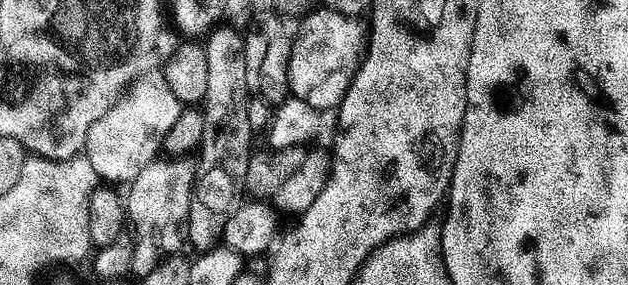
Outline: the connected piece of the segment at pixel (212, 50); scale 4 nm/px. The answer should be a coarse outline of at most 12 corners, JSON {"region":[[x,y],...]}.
{"region":[[241,30],[204,39],[202,160],[187,240],[219,246],[242,206],[252,96]]}

